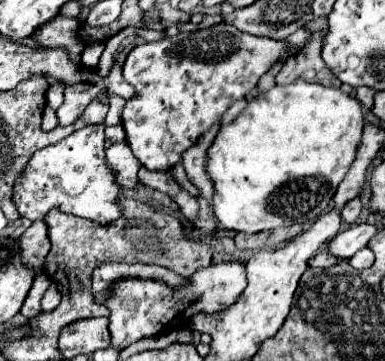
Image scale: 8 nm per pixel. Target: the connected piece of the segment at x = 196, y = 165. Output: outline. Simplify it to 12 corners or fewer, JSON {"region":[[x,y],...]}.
{"region":[[217,121],[197,145],[183,153],[183,165],[199,195],[213,197],[213,183],[205,173],[207,149],[220,125]]}

